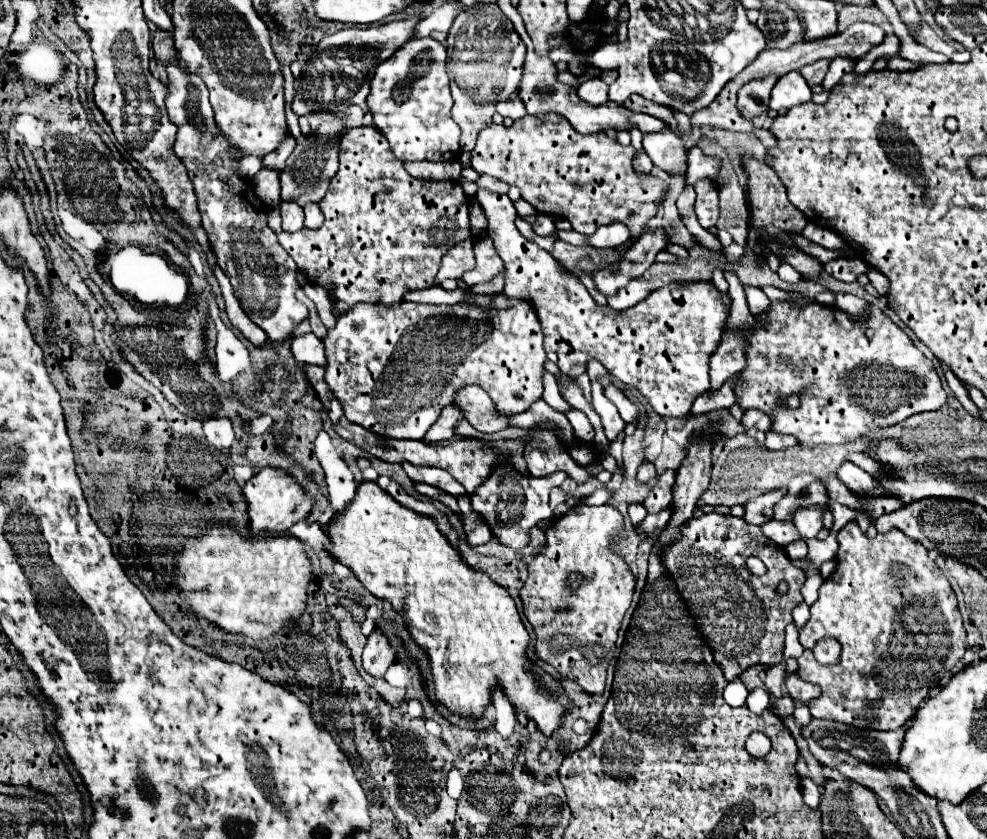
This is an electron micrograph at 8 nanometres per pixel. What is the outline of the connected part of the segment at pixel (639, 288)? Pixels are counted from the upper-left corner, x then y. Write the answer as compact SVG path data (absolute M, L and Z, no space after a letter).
M633 280L627 286L619 288L617 294L607 298L609 308L613 308L617 312L621 312L625 308L631 308L631 306L635 306L637 302L641 302L649 296L649 288L651 288L649 280Z

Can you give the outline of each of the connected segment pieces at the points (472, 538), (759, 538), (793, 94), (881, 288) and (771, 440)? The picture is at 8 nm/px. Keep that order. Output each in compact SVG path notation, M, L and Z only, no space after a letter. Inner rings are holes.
M461 494L457 496L457 502L459 502L459 520L463 524L463 532L465 532L465 540L469 546L479 546L479 544L485 544L491 540L489 536L489 528L485 528L485 522L471 510L471 500L469 496Z
M709 512L701 514L699 518L691 518L689 524L681 526L681 540L677 544L671 544L665 550L665 566L669 566L669 572L679 588L679 594L683 596L699 632L705 636L717 664L721 666L725 680L731 682L737 678L743 670L755 664L765 664L765 666L777 666L783 662L783 640L785 640L785 628L791 622L791 612L795 606L803 602L801 596L801 586L805 582L805 574L791 566L783 546L775 544L767 536L763 536L759 526L745 524L741 518L735 516L725 516L721 512ZM757 556L759 560L765 562L767 574L765 576L753 576L745 568L745 558ZM779 582L789 584L789 592L781 596L777 592Z
M789 72L779 78L771 92L769 108L779 112L783 108L793 108L811 100L811 88L799 72Z
M869 268L867 276L869 276L871 284L875 286L875 290L879 292L879 296L887 296L887 292L889 292L889 280L887 280L887 276L881 274L881 272L875 270L875 268Z
M771 430L765 432L765 446L767 446L767 448L781 450L781 448L795 446L795 444L797 444L797 438L795 438L795 436L789 436L789 434L775 434L775 432L771 432Z

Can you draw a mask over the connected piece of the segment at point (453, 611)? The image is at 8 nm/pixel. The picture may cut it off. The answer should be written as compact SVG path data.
M361 482L355 500L345 508L345 512L331 520L325 532L331 538L329 552L353 570L355 578L367 588L367 592L379 600L391 602L393 610L405 618L405 626L411 630L409 636L429 658L435 682L435 700L451 714L479 720L491 704L493 690L501 688L517 716L525 716L535 722L545 736L553 736L553 732L561 728L561 718L573 704L563 692L561 680L543 670L535 670L535 664L527 658L525 652L529 646L529 634L519 618L513 598L485 572L477 572L467 566L431 518L401 506L385 490L381 490L377 482Z

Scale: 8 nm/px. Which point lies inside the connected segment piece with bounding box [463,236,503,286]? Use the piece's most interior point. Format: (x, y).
(489, 264)

